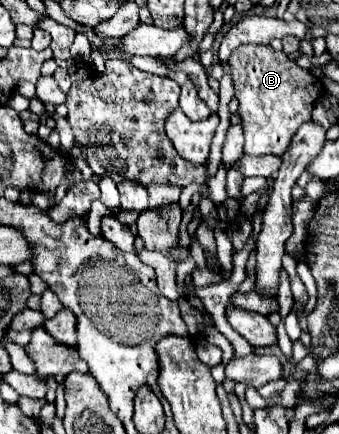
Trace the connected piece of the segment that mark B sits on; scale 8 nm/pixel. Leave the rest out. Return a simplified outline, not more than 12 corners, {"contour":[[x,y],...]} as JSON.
{"contour":[[267,44],[231,66],[245,154],[283,156],[323,94]]}

